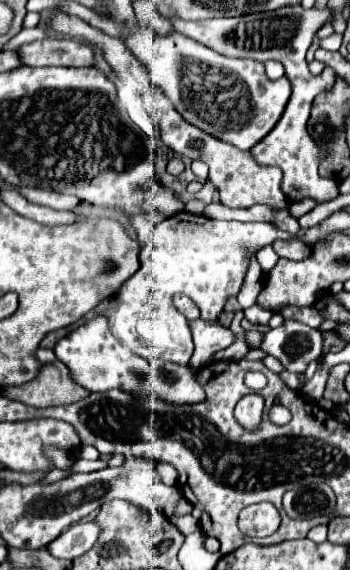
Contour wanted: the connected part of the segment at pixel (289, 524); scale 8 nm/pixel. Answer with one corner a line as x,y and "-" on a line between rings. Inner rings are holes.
280,513
282,515
282,523
278,527
278,531
270,537
264,537
264,539
256,539
256,543
260,545
274,545
274,543
280,543
284,539
302,539
306,537
306,533
314,527
314,525
320,525
320,523
328,523
330,517
322,517
322,519
304,519
304,521
298,521
298,519
290,519
286,513

